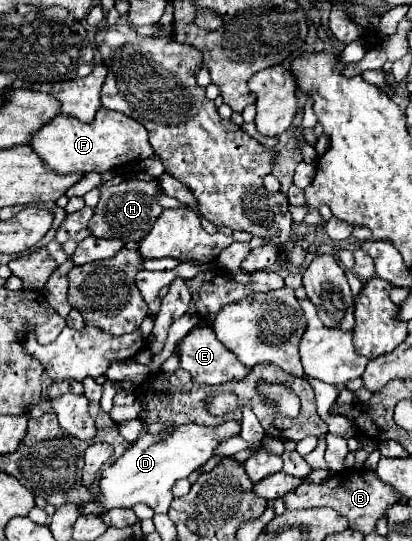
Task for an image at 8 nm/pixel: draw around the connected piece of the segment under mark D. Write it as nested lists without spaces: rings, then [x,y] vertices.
[[[225,421],[217,427],[203,427],[203,425],[183,425],[173,427],[169,435],[161,441],[153,443],[153,437],[139,437],[115,463],[101,471],[99,479],[99,493],[95,499],[85,501],[79,511],[83,515],[105,515],[115,507],[133,507],[137,503],[149,505],[155,513],[167,513],[173,501],[173,485],[179,479],[189,477],[197,471],[203,463],[207,463],[221,441],[229,437],[237,437],[241,433],[241,421]]]

